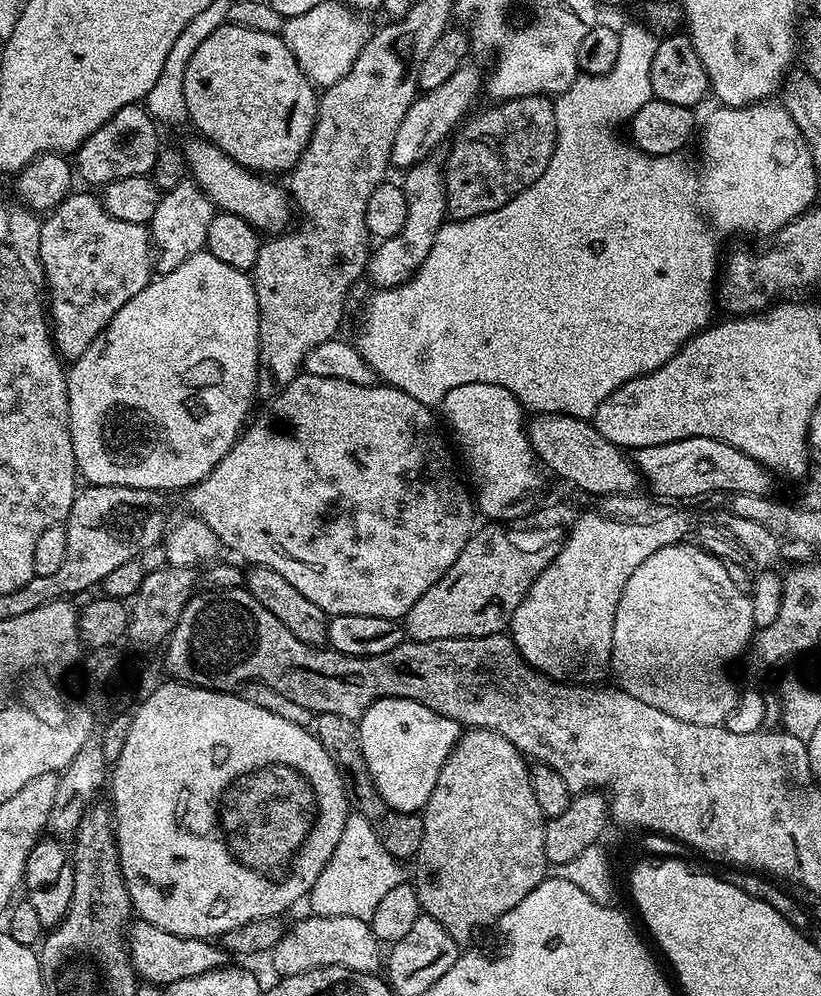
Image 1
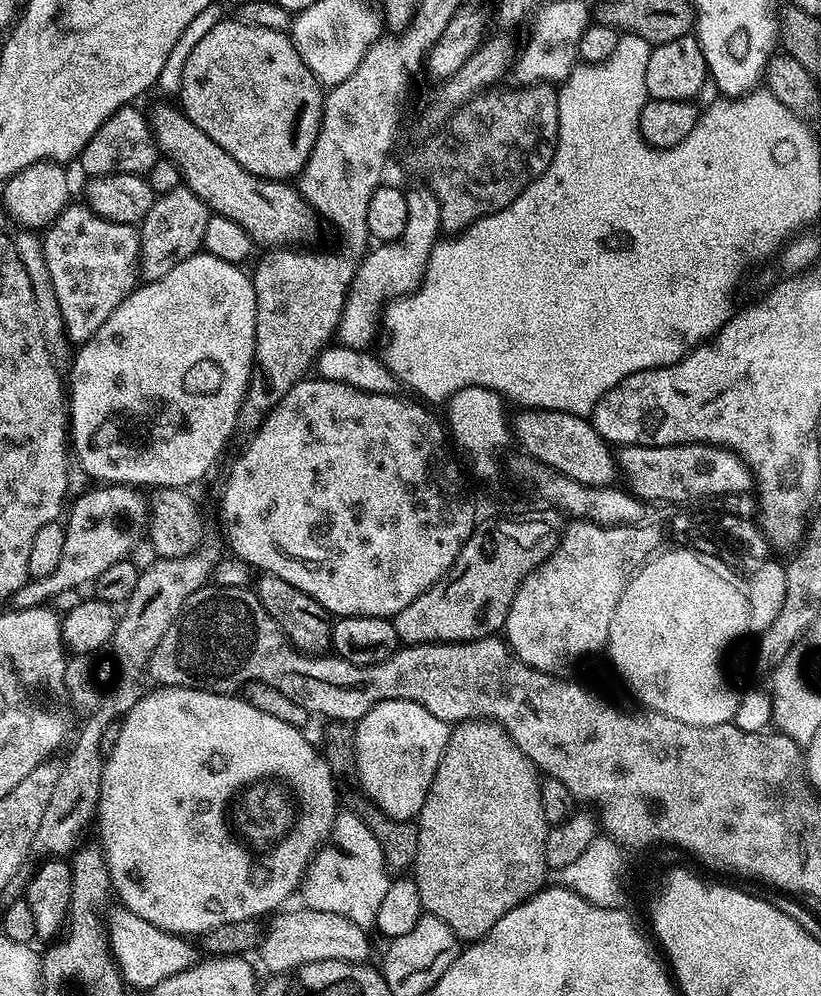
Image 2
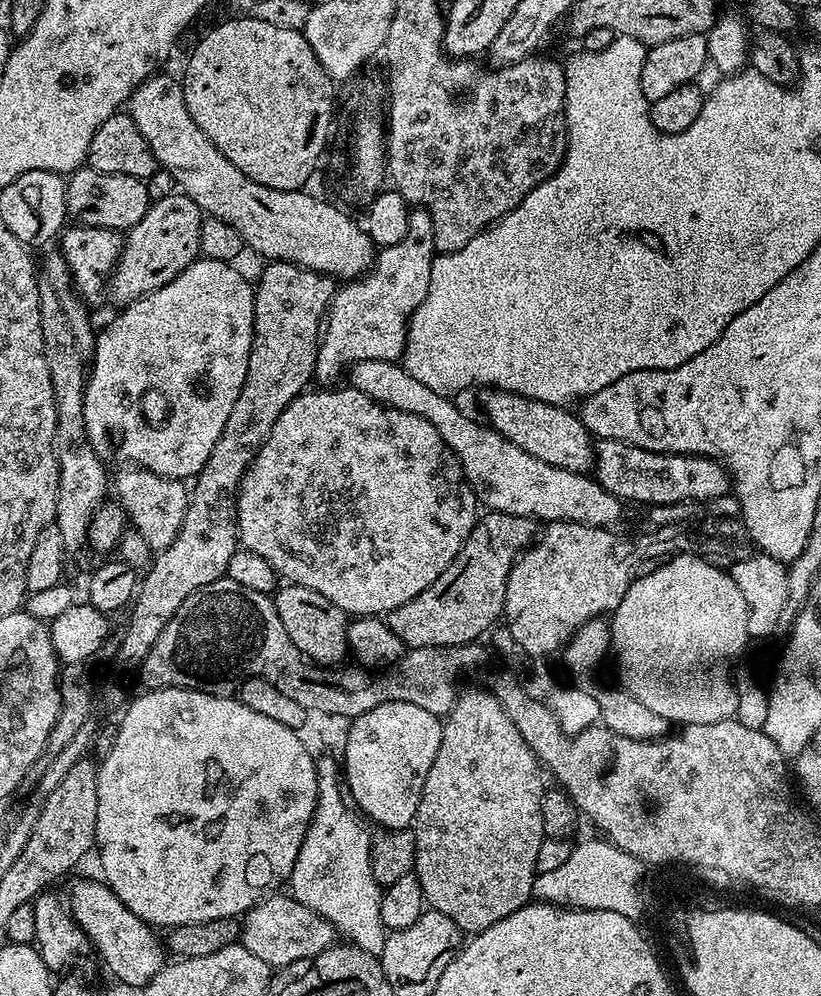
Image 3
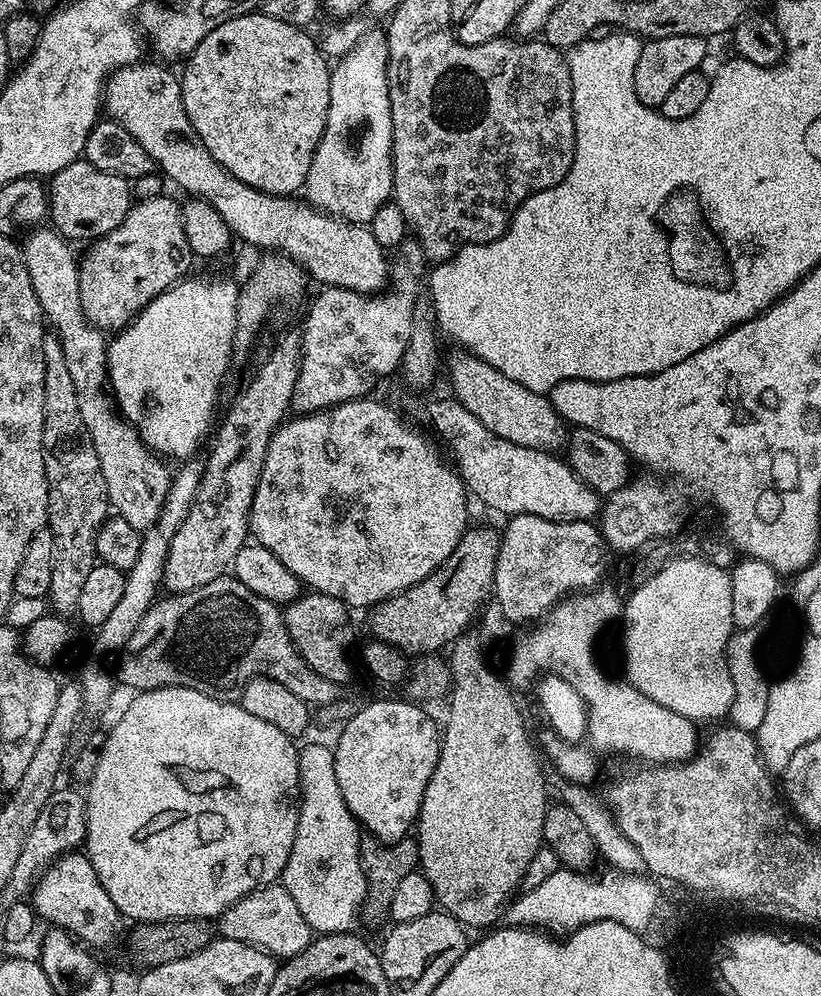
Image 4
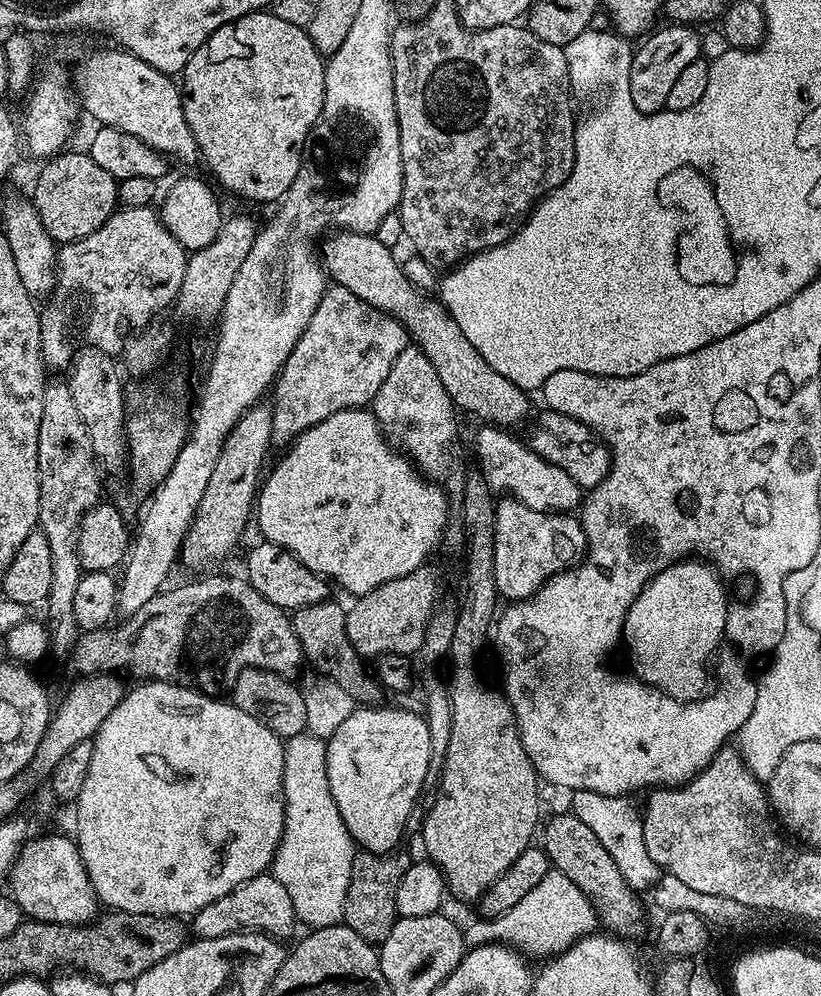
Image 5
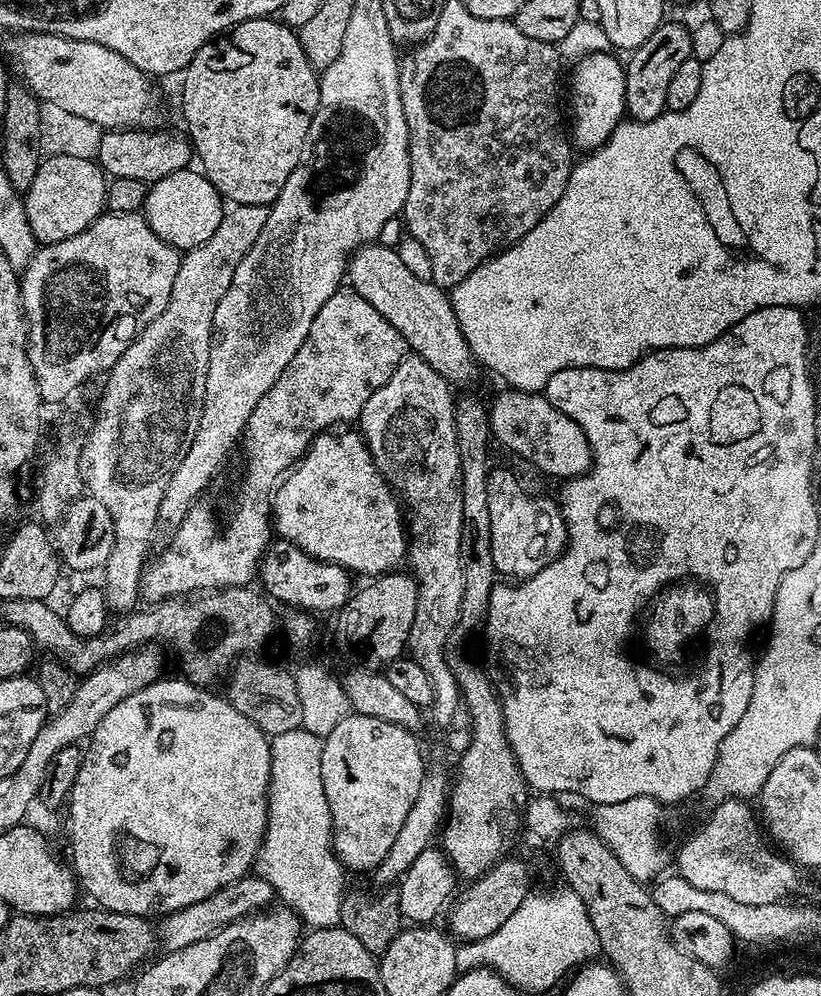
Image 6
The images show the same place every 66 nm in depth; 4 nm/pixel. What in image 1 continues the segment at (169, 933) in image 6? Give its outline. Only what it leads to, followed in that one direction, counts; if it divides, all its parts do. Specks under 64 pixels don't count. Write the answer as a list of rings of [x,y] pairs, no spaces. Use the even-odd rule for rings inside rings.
[[[308,914],[305,920],[298,921],[293,928],[291,925],[285,931],[284,937],[273,946],[270,959],[277,977],[293,976],[306,970],[339,964],[346,970],[375,973],[376,967],[382,964],[382,944],[372,933],[371,923],[367,920]]]

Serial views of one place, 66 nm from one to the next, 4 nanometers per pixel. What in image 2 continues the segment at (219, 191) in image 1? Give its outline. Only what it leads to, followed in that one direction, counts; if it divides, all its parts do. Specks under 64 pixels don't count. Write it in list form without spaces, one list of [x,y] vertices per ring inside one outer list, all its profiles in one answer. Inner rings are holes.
[[[175,103],[160,104],[153,112],[150,112],[150,123],[152,125],[152,135],[156,138],[156,147],[167,159],[172,160],[178,166],[183,183],[194,193],[206,207],[209,213],[230,218],[230,222],[238,222],[242,230],[252,240],[253,245],[264,250],[284,250],[289,246],[300,246],[303,240],[308,240],[316,232],[317,213],[304,201],[303,196],[291,183],[278,180],[262,180],[260,177],[250,174],[214,138],[210,138]]]

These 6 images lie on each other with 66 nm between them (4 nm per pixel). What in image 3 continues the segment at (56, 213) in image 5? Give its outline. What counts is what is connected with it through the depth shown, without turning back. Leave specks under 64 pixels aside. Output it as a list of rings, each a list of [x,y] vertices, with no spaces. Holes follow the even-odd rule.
[[[81,166],[67,177],[66,185],[69,217],[74,218],[75,223],[95,228],[132,228],[144,217],[150,203],[147,183],[126,174],[106,174]]]

